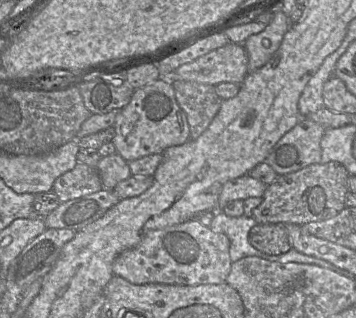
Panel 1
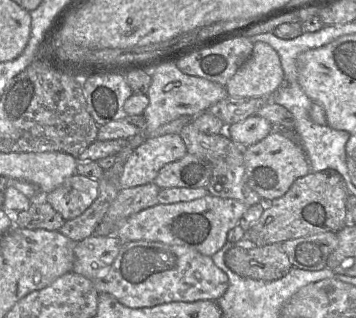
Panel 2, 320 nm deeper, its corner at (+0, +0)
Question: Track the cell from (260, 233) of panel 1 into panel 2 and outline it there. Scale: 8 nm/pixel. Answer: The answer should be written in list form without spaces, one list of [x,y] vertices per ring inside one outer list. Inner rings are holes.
[[[278,243],[252,249],[234,246],[225,253],[224,262],[241,277],[262,281],[278,280],[293,267]]]

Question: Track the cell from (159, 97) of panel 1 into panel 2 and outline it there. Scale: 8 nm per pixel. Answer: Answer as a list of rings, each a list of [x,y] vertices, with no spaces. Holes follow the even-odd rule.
[[[165,134],[147,138],[127,158],[119,188],[132,188],[153,183],[160,169],[187,154],[180,134]]]

